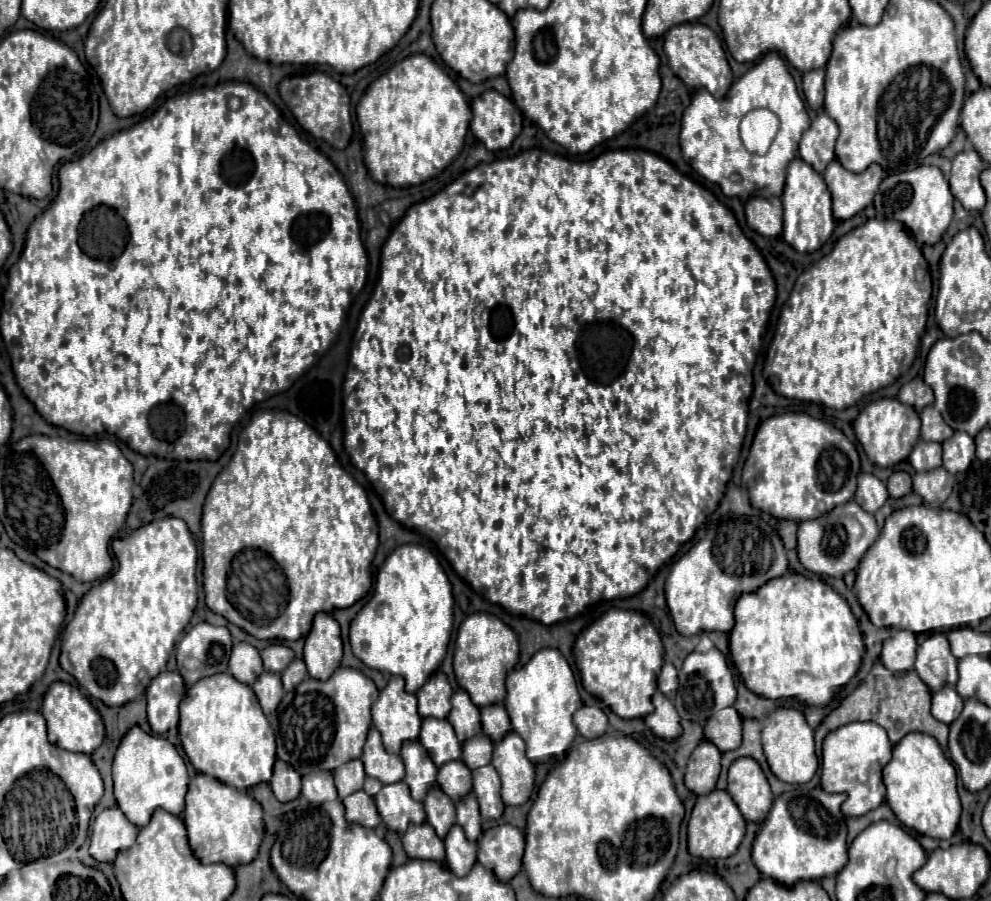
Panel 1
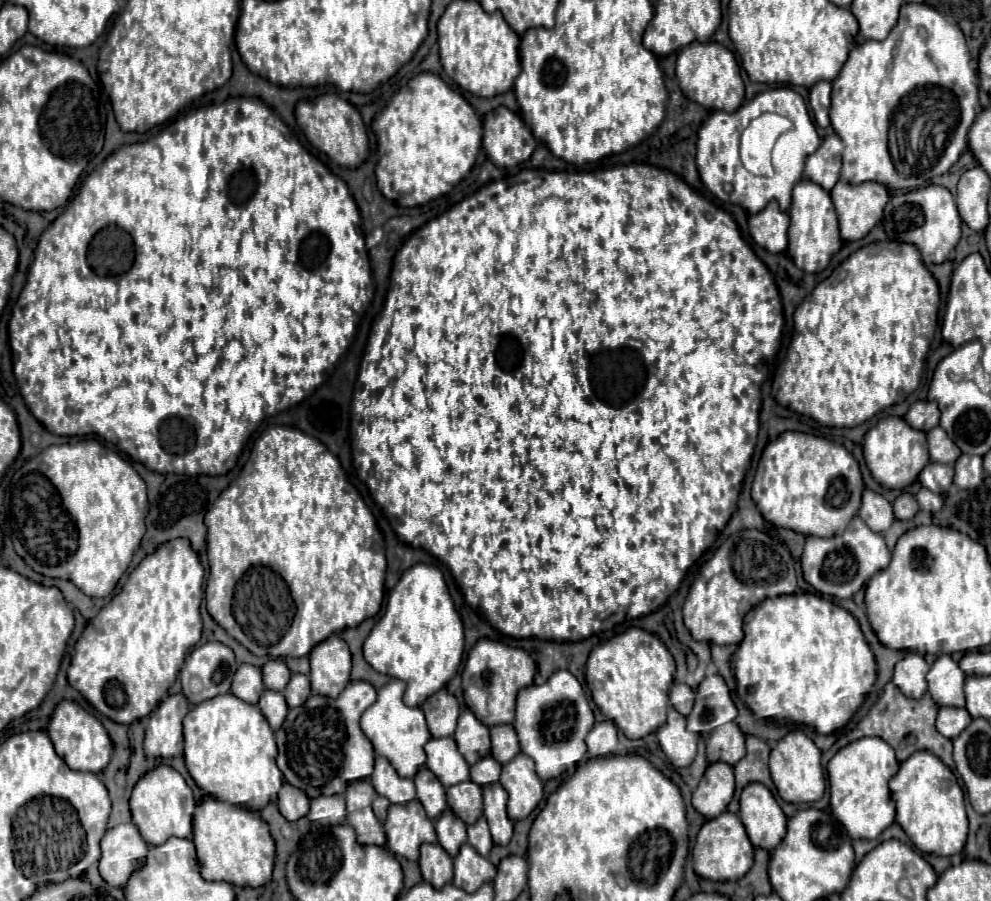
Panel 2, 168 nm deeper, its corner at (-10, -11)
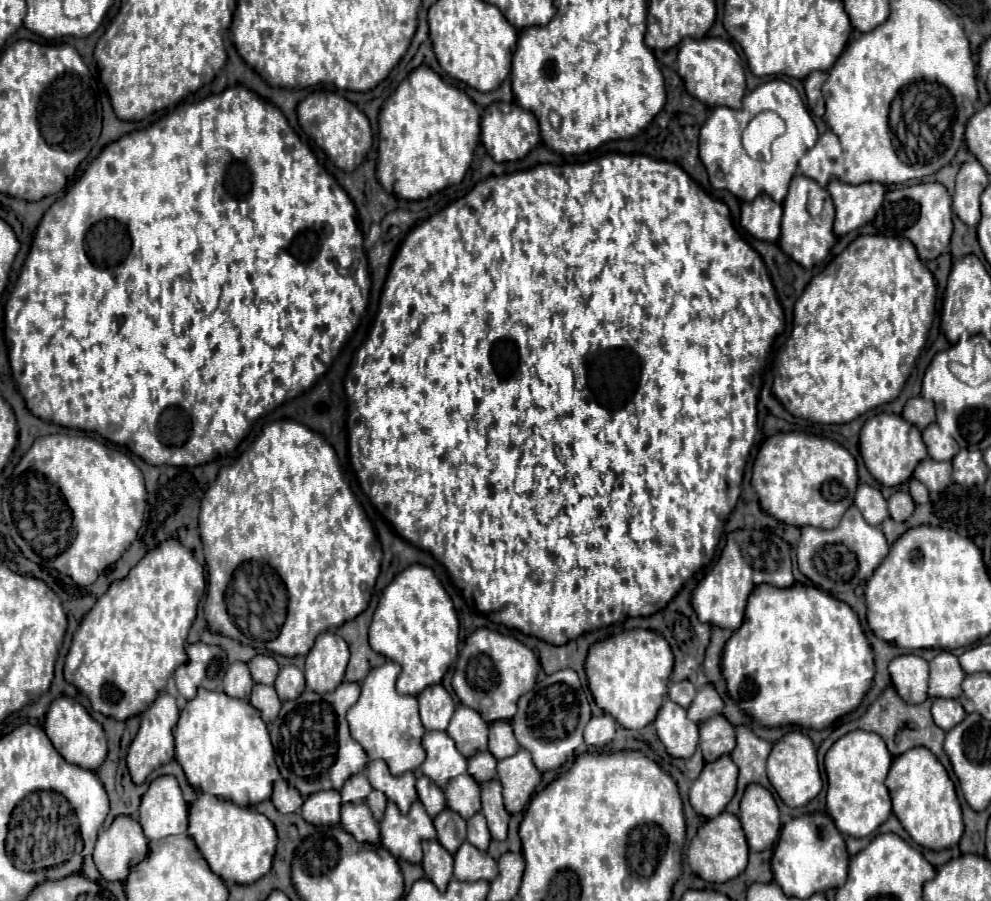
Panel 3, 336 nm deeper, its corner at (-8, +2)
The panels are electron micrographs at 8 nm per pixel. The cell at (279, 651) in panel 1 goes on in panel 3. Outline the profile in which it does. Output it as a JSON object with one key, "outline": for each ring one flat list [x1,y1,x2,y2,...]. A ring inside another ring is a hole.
{"outline":[[258,654,250,660,250,672,258,684,274,684,276,674,280,672,278,662,270,654]]}

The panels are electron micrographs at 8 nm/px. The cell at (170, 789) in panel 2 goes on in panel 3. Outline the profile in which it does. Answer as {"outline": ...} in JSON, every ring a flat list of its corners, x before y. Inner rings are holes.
{"outline":[[166,774,150,782,142,796,138,822,150,840,184,834,188,828,188,804,176,776]]}

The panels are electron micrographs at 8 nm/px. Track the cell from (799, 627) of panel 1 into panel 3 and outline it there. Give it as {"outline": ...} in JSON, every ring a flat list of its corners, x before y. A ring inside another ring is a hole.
{"outline":[[756,586,748,596,744,622,724,646,722,674,732,700,762,726,798,724,812,730,830,727,856,710,874,678,874,654,854,610,814,586]]}

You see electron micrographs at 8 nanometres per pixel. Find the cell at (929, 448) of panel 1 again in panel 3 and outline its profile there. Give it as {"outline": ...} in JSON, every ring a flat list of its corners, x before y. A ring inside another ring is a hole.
{"outline":[[926,458,916,466,914,478,924,482,928,490,944,490,952,482,952,464]]}

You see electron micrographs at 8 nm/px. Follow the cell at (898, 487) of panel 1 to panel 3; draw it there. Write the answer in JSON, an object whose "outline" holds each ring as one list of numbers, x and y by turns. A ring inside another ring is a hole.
{"outline":[[894,492,890,498,888,498,888,512,890,516,896,520,896,522,904,522,912,516,914,512,914,502,912,502,912,496,908,492]]}

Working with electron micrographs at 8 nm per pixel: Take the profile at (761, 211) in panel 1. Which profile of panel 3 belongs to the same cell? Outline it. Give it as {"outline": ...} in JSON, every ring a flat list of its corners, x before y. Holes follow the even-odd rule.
{"outline":[[758,194,754,202,742,204,740,224,758,240,776,242,780,238,780,222,782,206,774,202,768,194]]}

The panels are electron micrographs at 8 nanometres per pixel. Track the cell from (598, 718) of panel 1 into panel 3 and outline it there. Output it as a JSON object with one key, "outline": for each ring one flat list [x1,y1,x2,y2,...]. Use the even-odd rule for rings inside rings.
{"outline":[[610,714,594,716,584,728,584,740,588,746,606,746,616,732,616,720]]}

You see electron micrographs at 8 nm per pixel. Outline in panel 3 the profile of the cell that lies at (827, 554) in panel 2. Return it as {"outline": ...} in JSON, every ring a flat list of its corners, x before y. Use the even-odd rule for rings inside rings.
{"outline":[[850,506,840,520,840,526,832,530,820,530,812,526,802,528,802,538,798,542,798,568,810,578,818,588,826,592,848,592,860,582,868,580,876,566,886,558,888,542,878,526,864,522,864,516,856,506]]}

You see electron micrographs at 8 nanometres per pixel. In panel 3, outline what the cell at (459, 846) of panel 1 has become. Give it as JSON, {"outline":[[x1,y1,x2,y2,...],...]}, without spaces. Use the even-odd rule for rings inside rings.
{"outline":[[464,842,454,854,454,876,458,880,476,882,476,880,492,880,498,874,496,860,486,852,476,850,470,842]]}

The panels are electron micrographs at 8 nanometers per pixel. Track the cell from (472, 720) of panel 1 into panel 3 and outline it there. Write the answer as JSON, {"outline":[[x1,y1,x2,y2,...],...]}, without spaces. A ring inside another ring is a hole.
{"outline":[[464,704,456,708,446,732,466,758,480,750,488,750,488,724,480,718,480,714,476,714,476,710]]}

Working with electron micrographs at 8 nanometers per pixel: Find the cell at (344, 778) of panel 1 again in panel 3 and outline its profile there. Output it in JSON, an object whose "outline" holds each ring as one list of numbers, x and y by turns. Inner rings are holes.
{"outline":[[354,774,340,790,342,802,362,802,370,792,372,792,372,786,364,774]]}

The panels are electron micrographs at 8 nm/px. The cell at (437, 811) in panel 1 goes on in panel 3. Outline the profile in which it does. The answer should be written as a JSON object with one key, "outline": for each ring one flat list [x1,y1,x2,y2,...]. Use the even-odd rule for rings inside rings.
{"outline":[[444,808,434,818,434,828,438,832,438,842,452,854,466,840,466,820,460,818,460,814,456,814,454,810]]}

